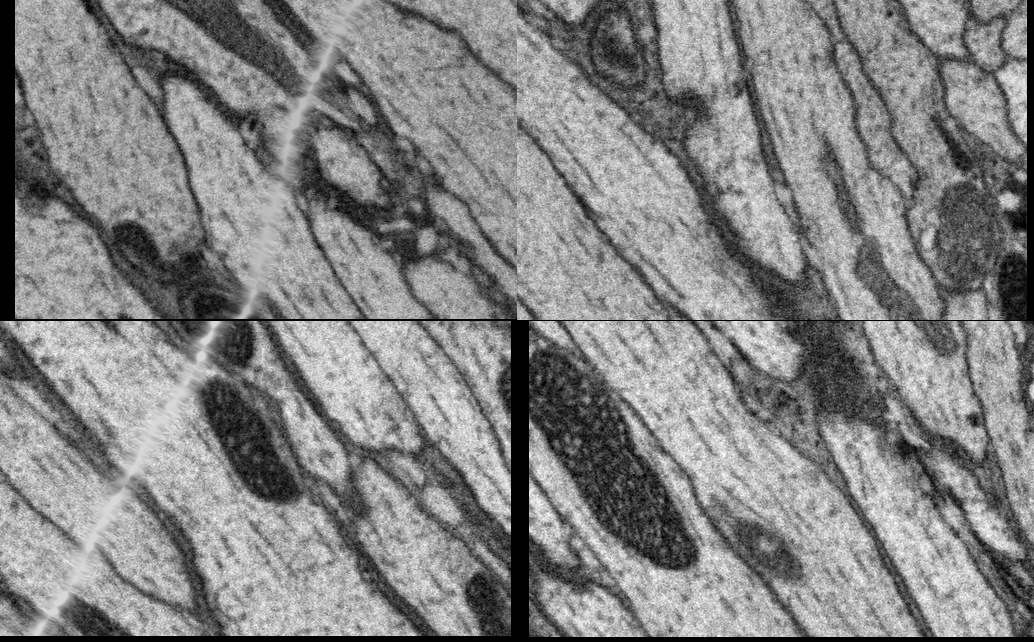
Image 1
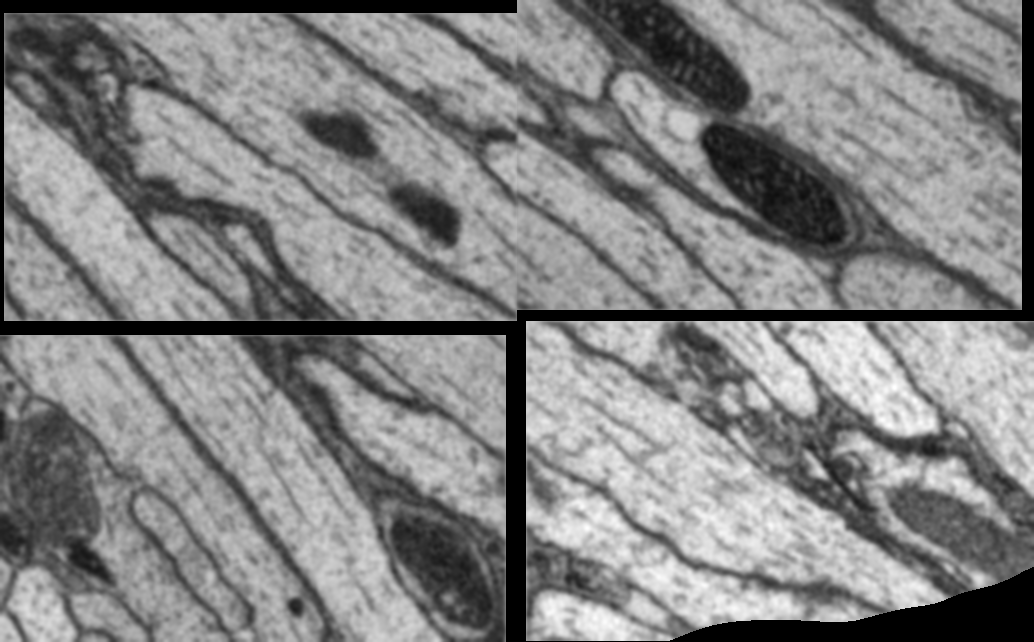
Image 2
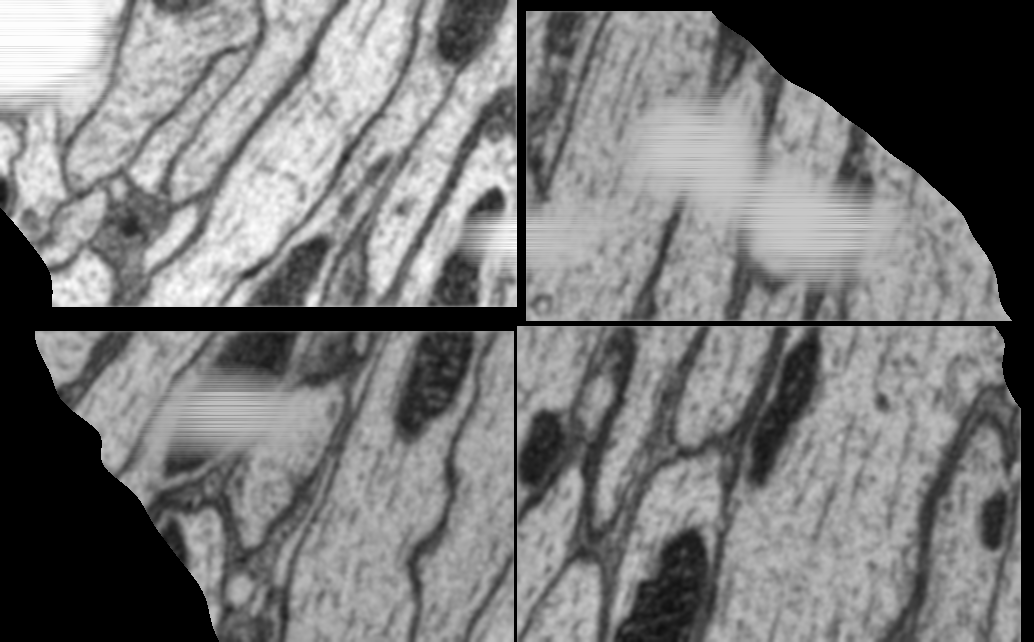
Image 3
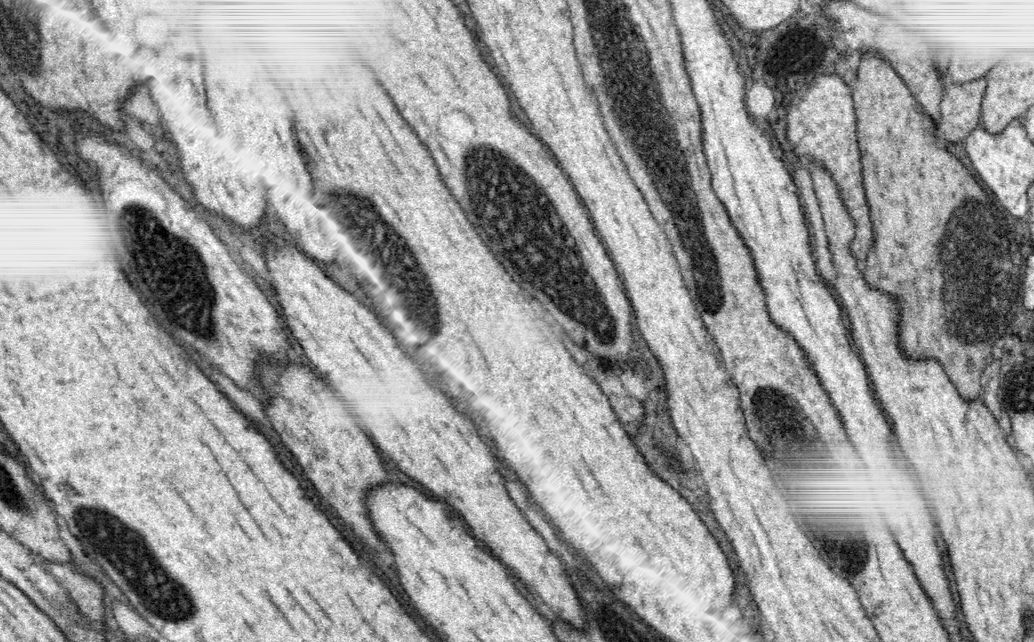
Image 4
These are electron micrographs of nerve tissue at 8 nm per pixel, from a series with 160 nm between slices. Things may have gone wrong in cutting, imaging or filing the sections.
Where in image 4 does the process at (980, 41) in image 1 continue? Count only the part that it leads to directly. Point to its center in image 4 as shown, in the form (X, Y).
(961, 105)

